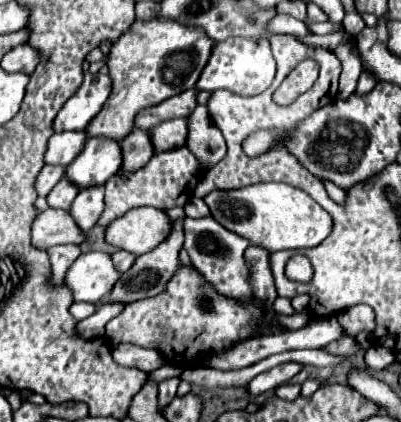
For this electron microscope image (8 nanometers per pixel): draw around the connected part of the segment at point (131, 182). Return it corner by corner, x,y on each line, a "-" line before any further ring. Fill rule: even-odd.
188,148
156,152
140,170
114,174
104,184
106,186
106,210
102,212
98,226
106,228
108,224
112,224
112,220
124,216
132,208
140,208
140,206
154,206
160,210
184,206
190,200
192,188
198,184
200,176
202,176
202,164

